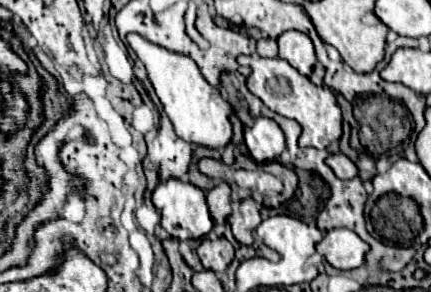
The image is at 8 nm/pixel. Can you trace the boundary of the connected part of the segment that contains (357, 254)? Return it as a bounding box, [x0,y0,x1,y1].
[317,228,369,270]

